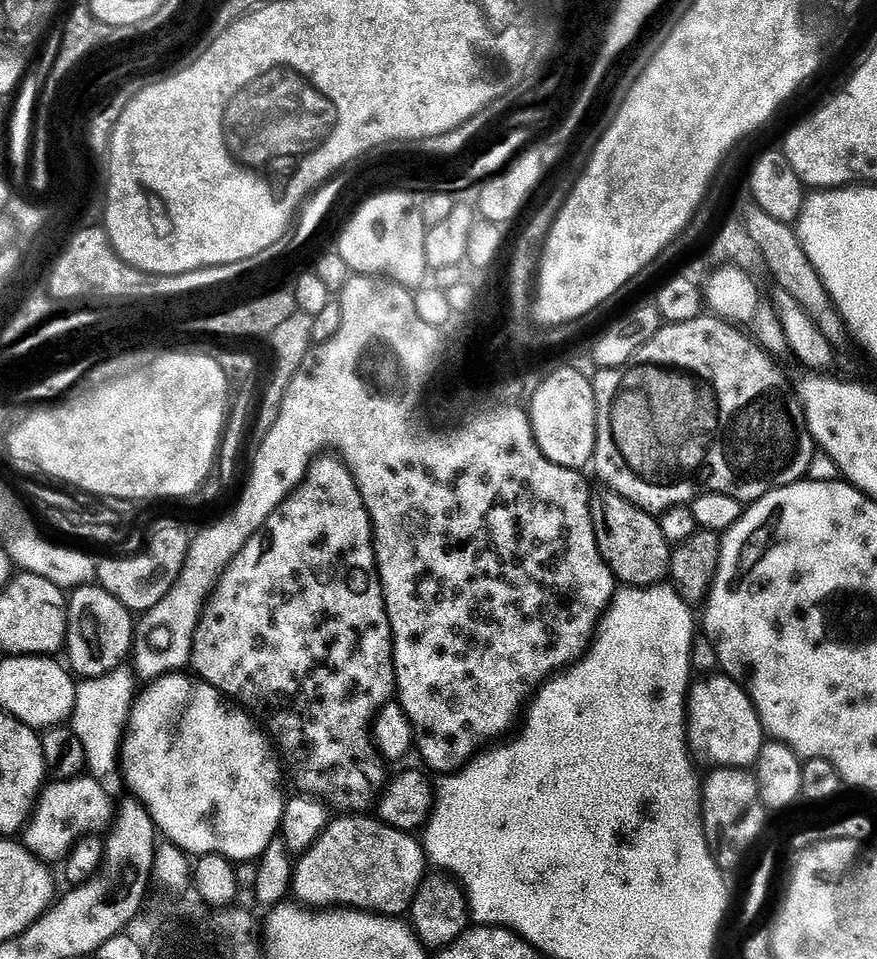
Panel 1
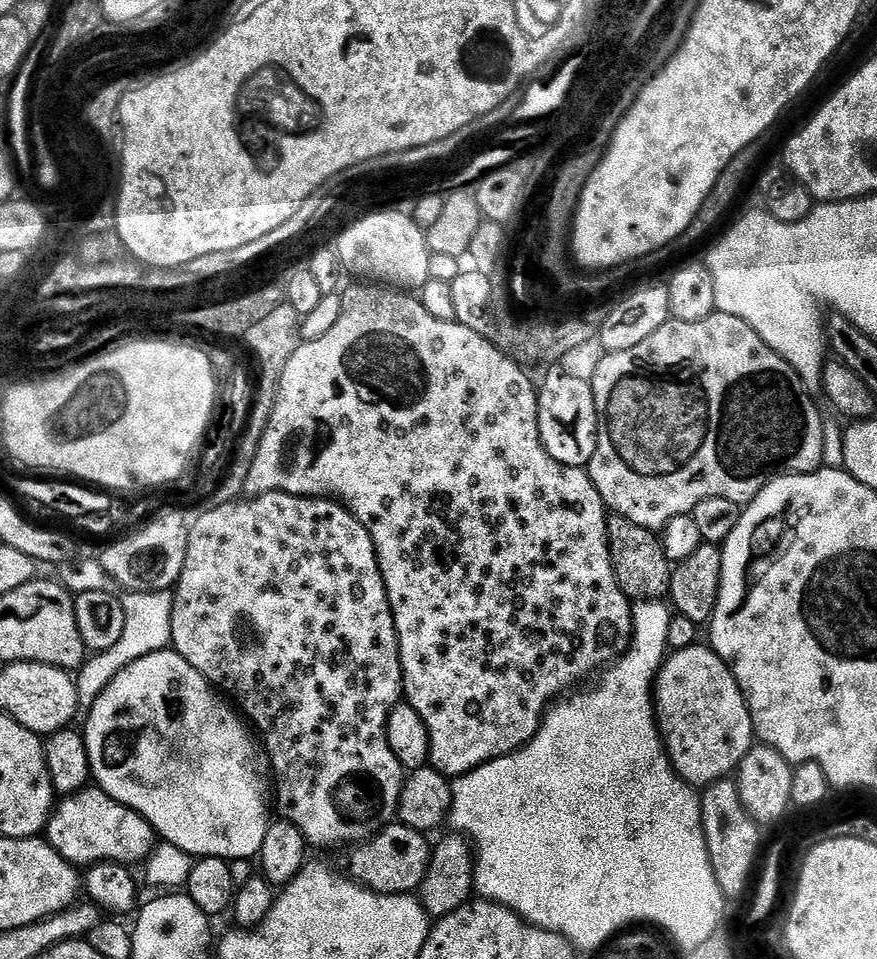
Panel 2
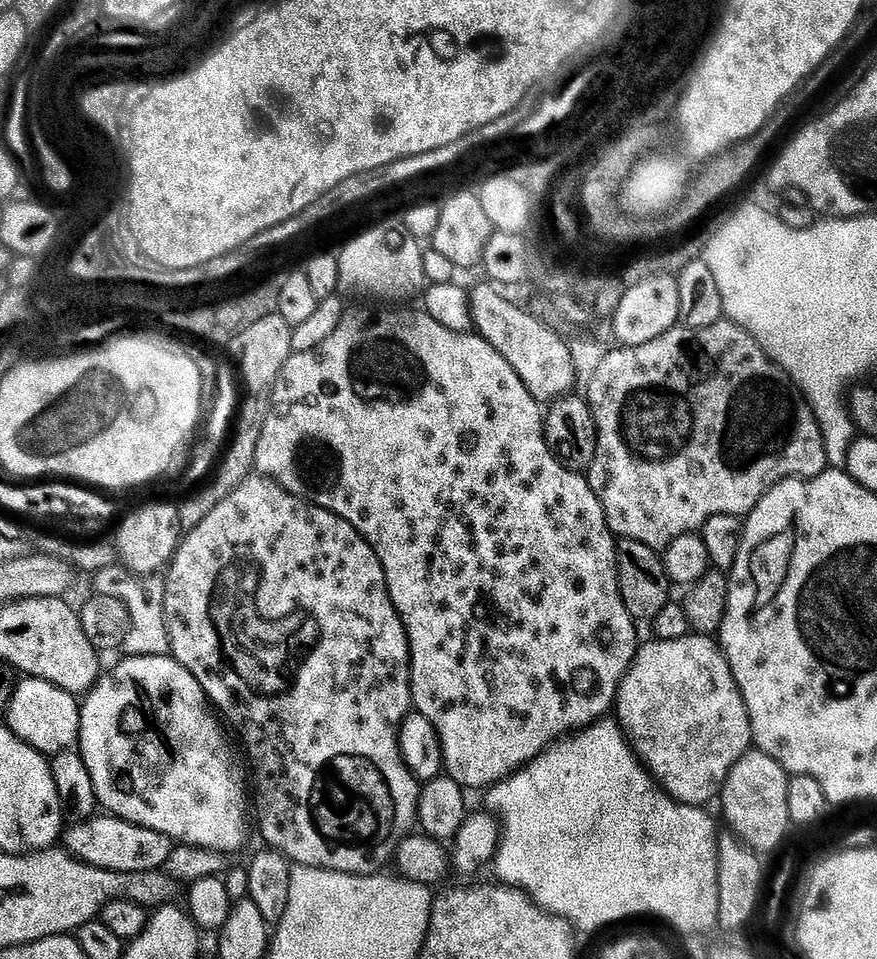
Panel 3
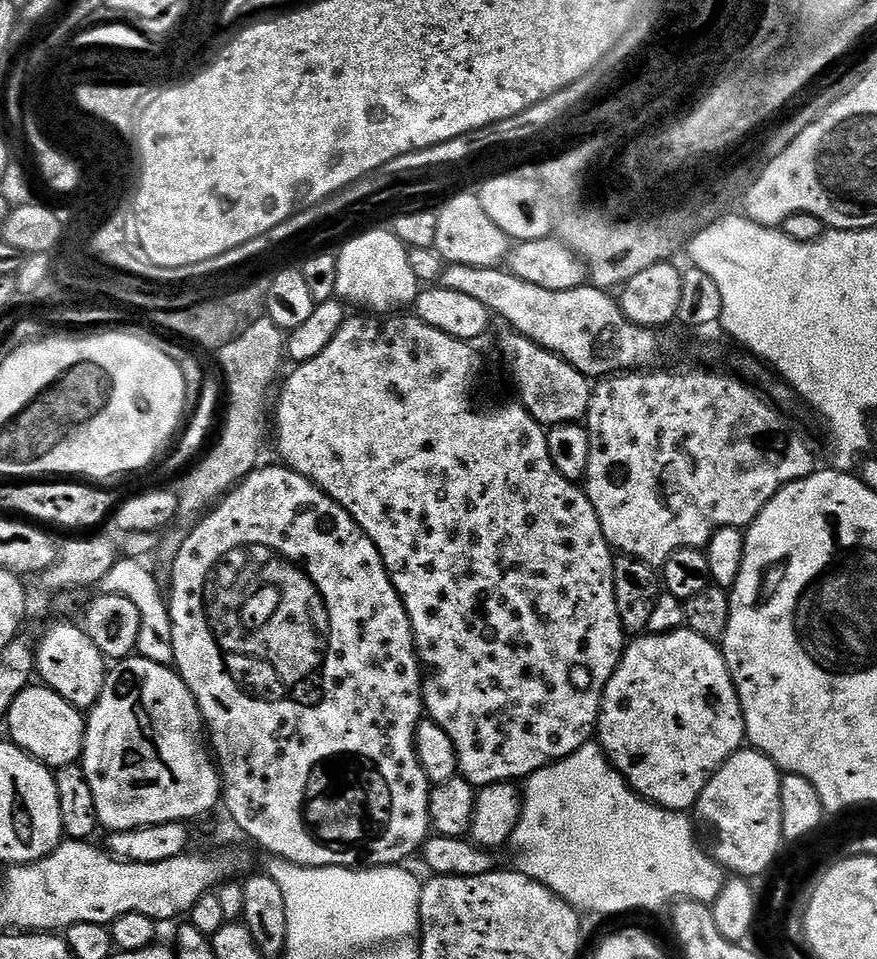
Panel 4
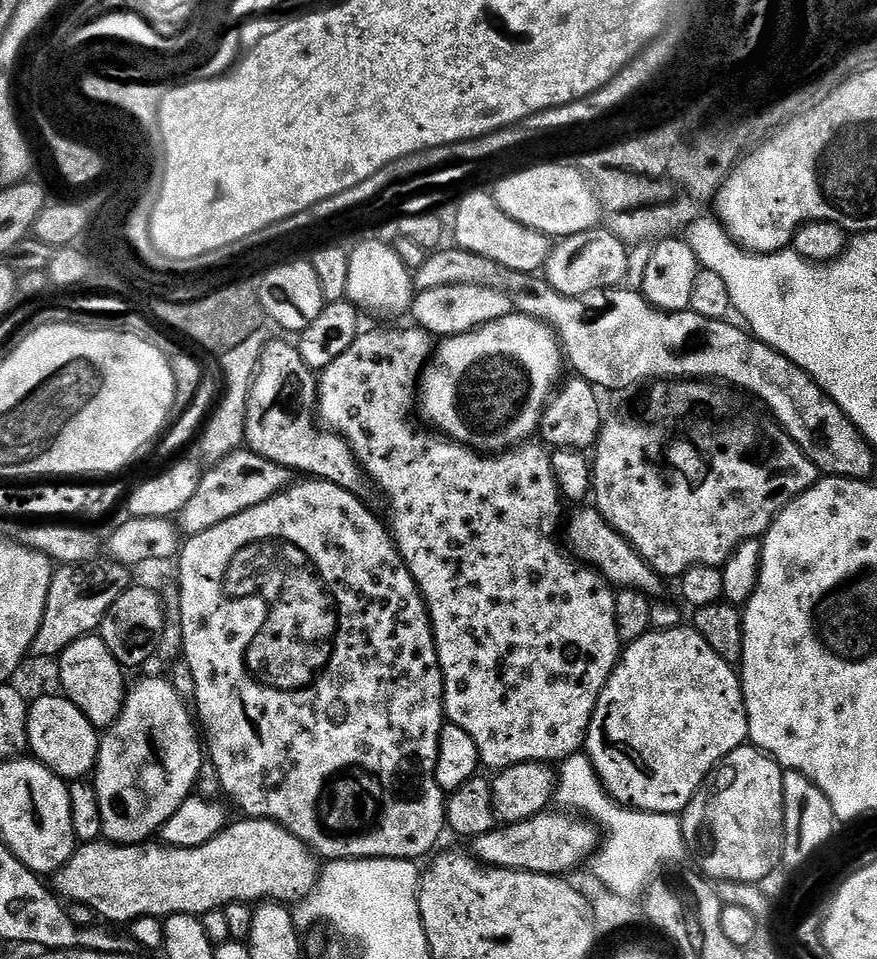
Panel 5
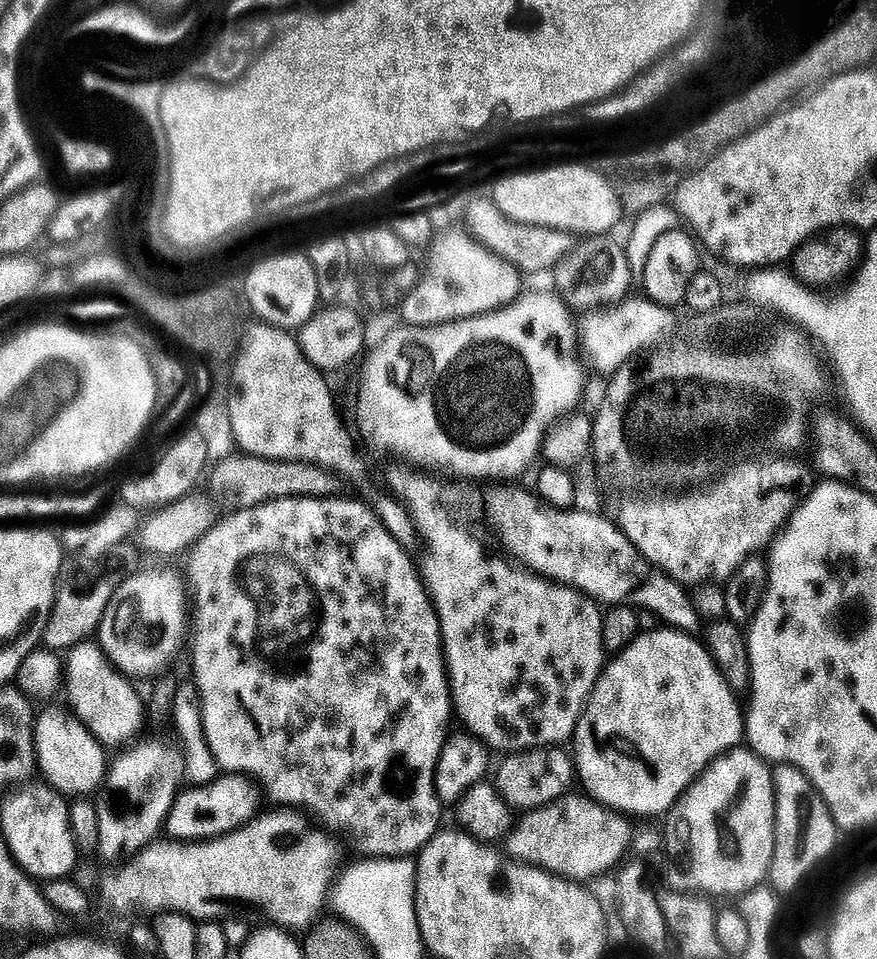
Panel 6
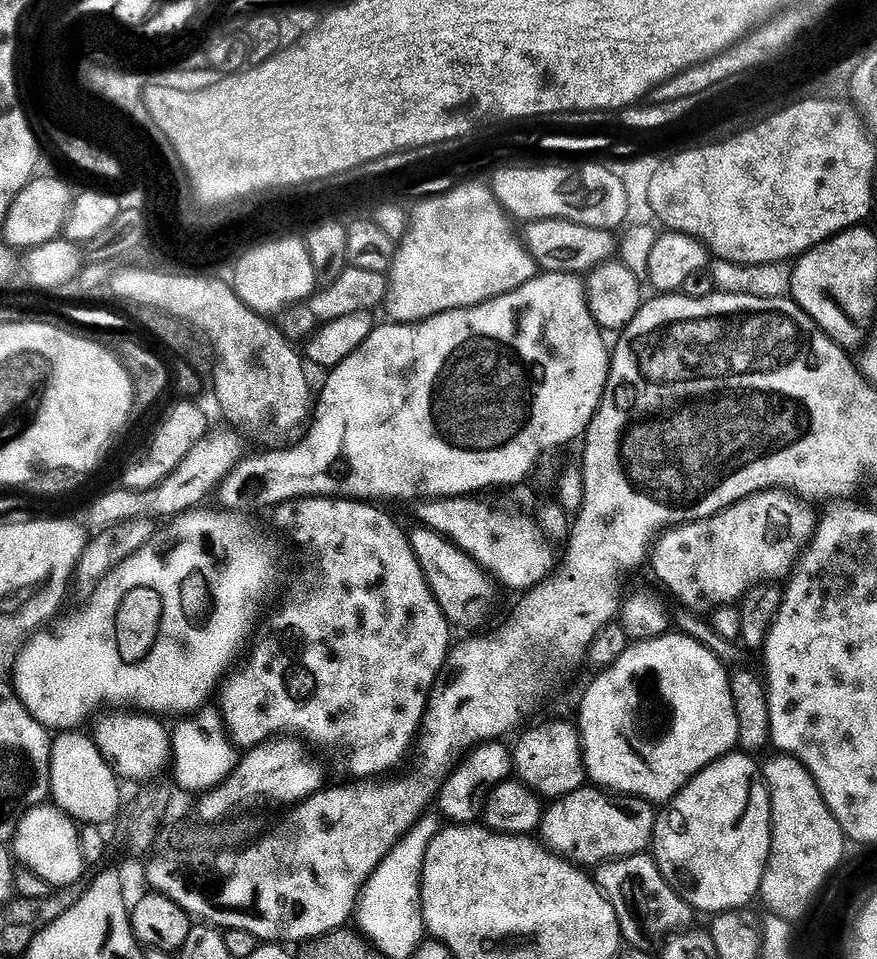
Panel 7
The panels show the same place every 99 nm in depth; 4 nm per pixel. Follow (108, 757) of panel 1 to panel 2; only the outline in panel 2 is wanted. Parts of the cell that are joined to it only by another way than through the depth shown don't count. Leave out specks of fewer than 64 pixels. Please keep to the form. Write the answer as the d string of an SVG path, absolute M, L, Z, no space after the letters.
M144 592L144 600L132 600L124 607L124 629L122 638L110 646L110 650L85 659L82 667L75 673L76 692L80 695L81 705L91 706L102 694L102 690L126 666L138 658L152 652L163 652L172 643L172 596L168 592Z

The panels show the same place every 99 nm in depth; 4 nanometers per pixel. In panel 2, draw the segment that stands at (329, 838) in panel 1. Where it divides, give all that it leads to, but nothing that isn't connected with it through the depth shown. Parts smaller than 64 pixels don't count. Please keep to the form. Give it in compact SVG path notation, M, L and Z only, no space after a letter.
M393 822L384 829L383 832L372 837L371 840L359 845L351 853L348 860L347 875L357 884L362 884L372 892L379 892L382 896L407 896L415 893L419 889L420 883L424 880L424 875L428 869L428 858L430 855L430 844L427 844L425 833L415 832L404 827L399 822Z

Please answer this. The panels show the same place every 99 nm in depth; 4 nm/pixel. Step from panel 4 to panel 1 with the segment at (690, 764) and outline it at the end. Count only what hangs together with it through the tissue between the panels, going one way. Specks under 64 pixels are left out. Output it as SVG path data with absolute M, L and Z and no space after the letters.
M727 674L719 675L712 676L709 680L698 681L699 679L697 679L691 685L686 713L688 743L691 751L697 757L705 756L709 760L709 765L722 768L751 769L759 757L759 752L766 743L764 723L760 720L760 715L756 713L756 708L752 704L752 698L748 695L747 687L743 683L733 680Z

